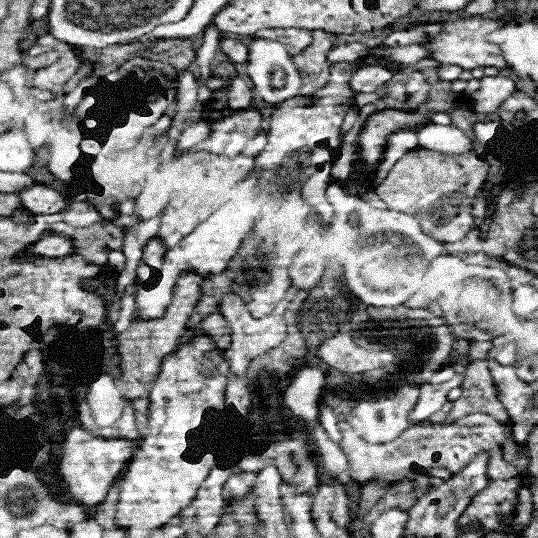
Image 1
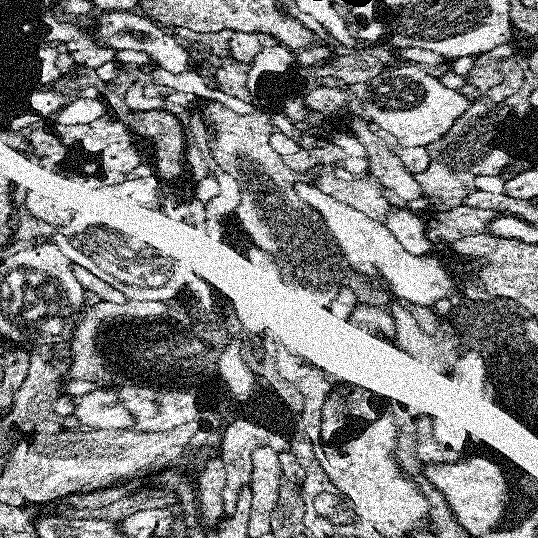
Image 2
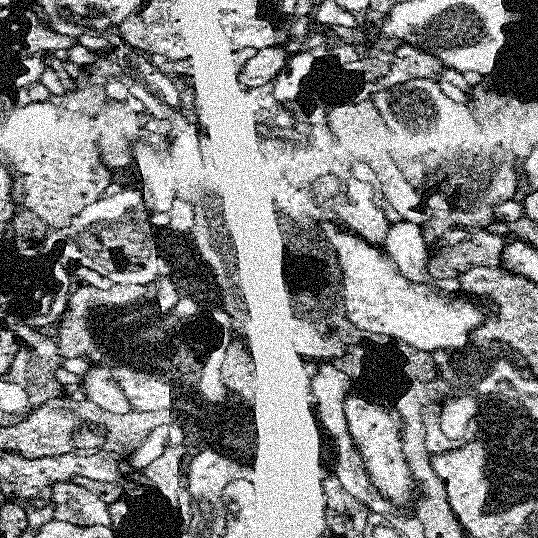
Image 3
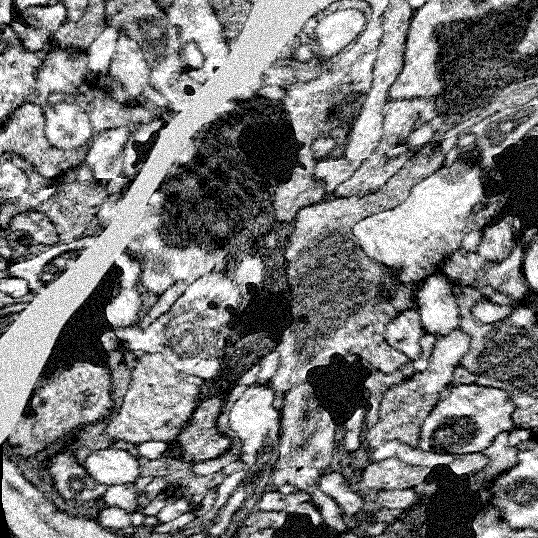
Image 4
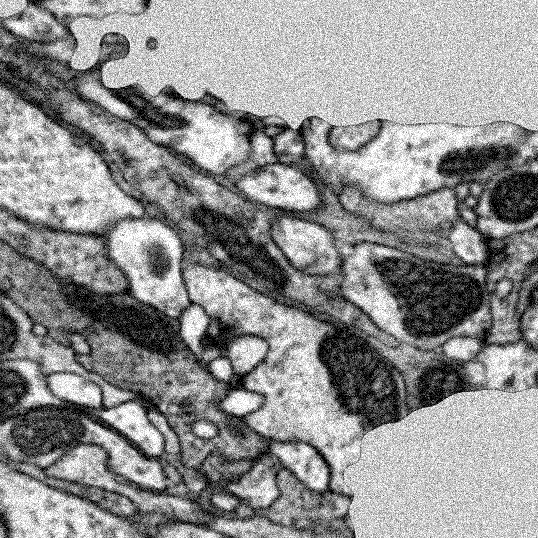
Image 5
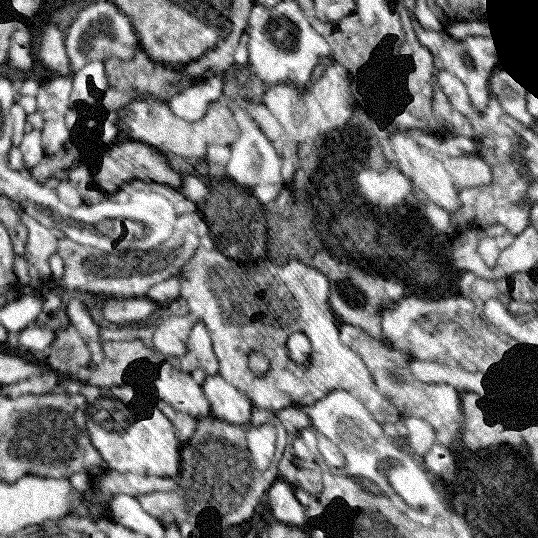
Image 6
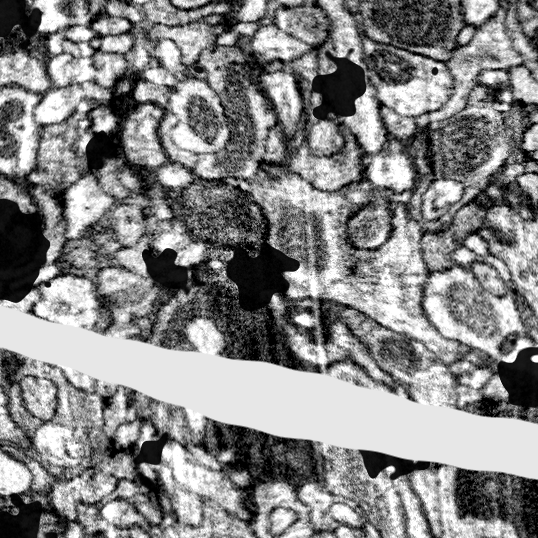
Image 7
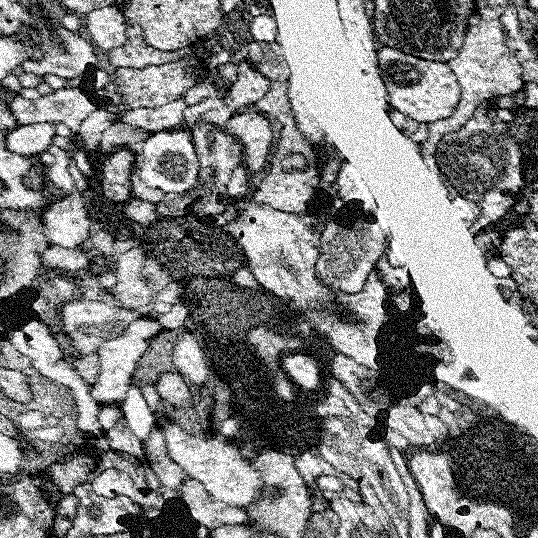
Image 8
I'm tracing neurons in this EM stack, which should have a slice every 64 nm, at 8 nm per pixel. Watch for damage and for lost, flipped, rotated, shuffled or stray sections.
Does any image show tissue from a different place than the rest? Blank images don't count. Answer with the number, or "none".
5

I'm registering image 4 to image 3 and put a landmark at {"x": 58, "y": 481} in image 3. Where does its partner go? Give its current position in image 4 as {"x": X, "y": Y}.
{"x": 21, "y": 64}

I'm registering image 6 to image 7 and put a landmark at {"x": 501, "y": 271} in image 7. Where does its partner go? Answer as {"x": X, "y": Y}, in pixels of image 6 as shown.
{"x": 334, "y": 469}

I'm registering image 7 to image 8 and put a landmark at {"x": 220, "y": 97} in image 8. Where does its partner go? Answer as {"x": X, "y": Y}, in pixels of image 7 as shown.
{"x": 241, "y": 58}

